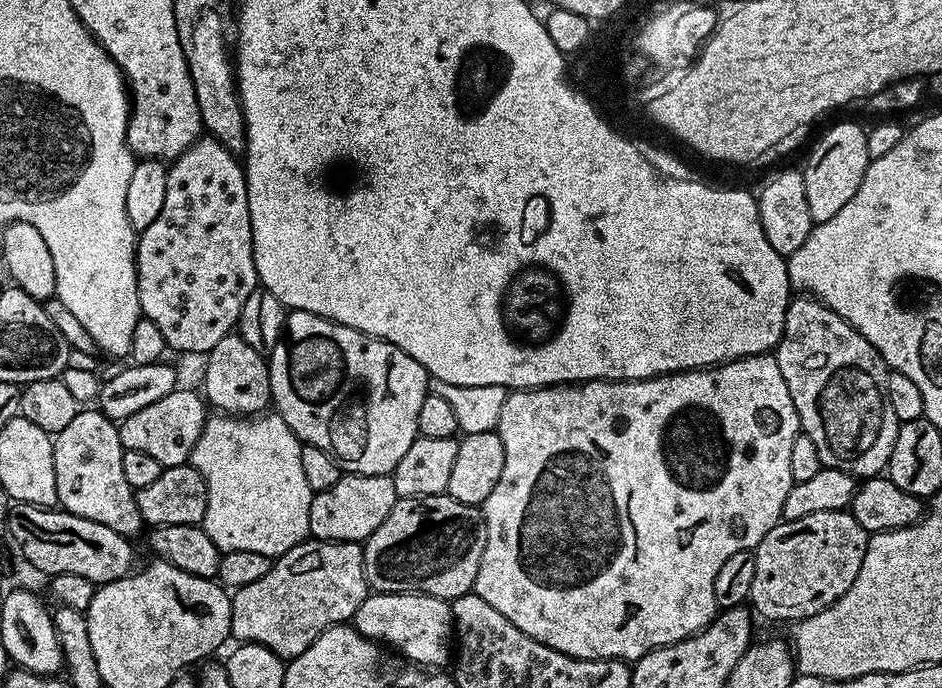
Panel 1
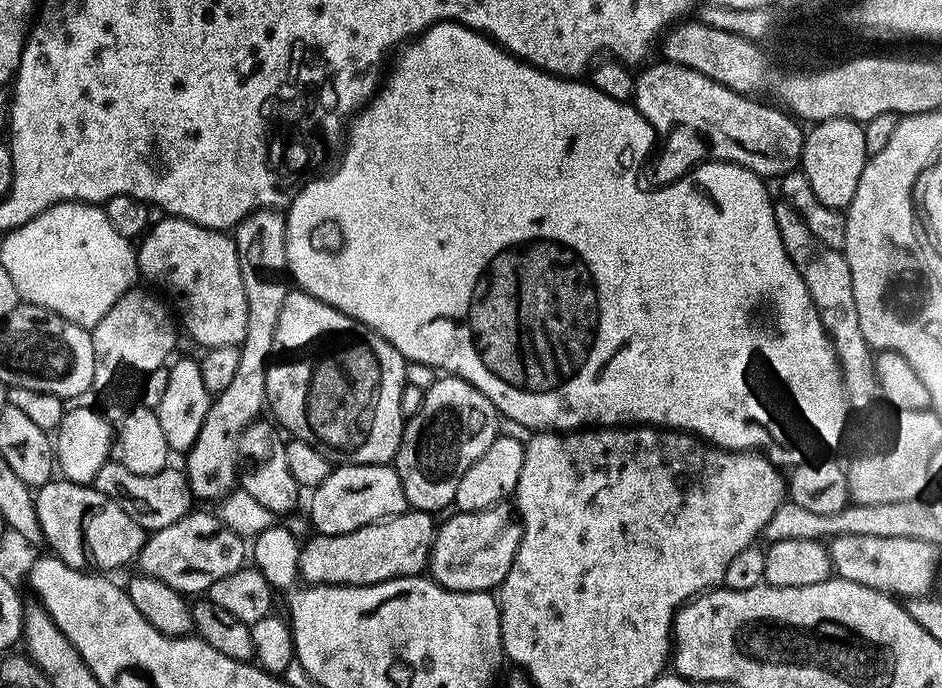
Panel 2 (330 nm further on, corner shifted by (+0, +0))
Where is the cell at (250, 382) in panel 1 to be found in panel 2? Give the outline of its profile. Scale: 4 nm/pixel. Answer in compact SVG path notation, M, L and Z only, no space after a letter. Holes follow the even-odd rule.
M257 418L241 436L240 453L242 467L238 472L239 487L250 498L255 498L261 506L266 506L273 514L288 512L300 500L302 489L290 474L286 459L286 440L281 429L271 419Z

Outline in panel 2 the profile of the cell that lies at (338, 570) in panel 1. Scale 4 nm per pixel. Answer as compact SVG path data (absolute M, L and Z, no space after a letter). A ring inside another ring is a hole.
M409 510L390 516L386 520L376 520L362 526L350 534L337 536L313 535L313 540L303 541L298 552L298 572L305 576L308 584L377 584L387 580L396 580L399 576L419 576L428 567L428 555L432 549L432 540L438 527L433 513Z

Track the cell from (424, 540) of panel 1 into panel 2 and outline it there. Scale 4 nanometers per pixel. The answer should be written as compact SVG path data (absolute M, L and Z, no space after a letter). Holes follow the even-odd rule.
M503 502L490 505L477 512L453 511L453 516L445 524L441 523L432 540L432 549L428 555L427 571L431 579L449 588L452 592L492 592L499 589L514 562L514 554L520 545L520 518L511 503Z

